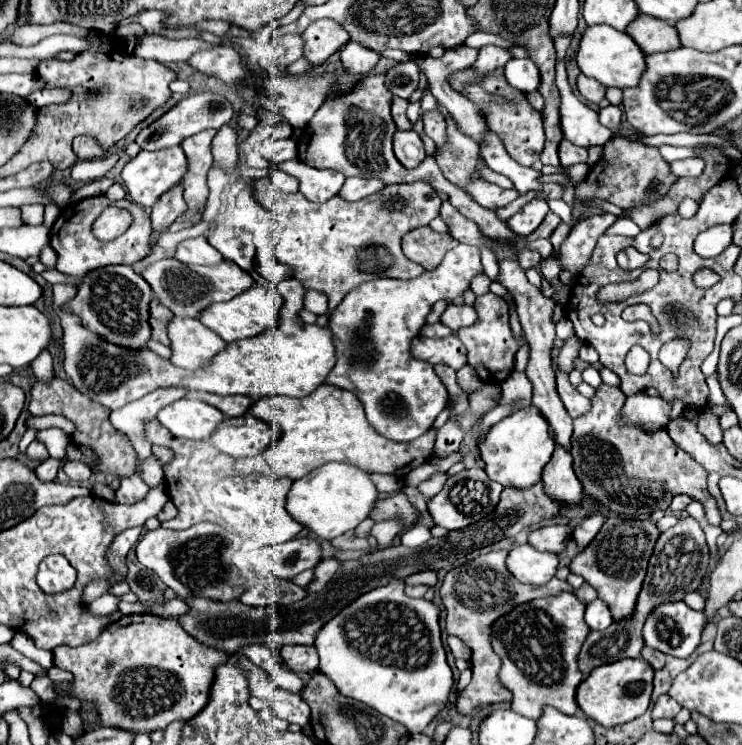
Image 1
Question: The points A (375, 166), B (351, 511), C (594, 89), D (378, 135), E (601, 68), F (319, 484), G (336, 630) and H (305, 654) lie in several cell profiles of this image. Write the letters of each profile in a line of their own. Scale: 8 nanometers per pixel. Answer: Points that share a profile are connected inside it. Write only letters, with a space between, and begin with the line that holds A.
A D
B F
C
E
G
H

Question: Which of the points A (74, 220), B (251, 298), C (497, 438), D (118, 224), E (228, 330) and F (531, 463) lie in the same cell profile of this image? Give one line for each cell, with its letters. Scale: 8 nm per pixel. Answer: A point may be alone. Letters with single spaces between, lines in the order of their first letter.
A
B E
C F
D

